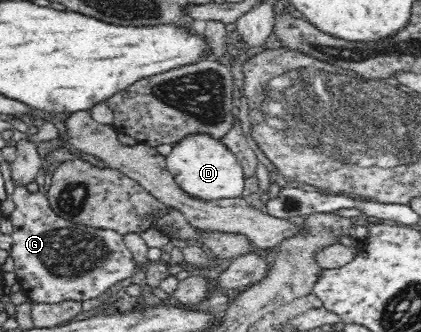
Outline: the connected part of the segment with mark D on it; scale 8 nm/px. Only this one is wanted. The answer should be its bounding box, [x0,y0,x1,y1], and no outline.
[165,133,245,200]

